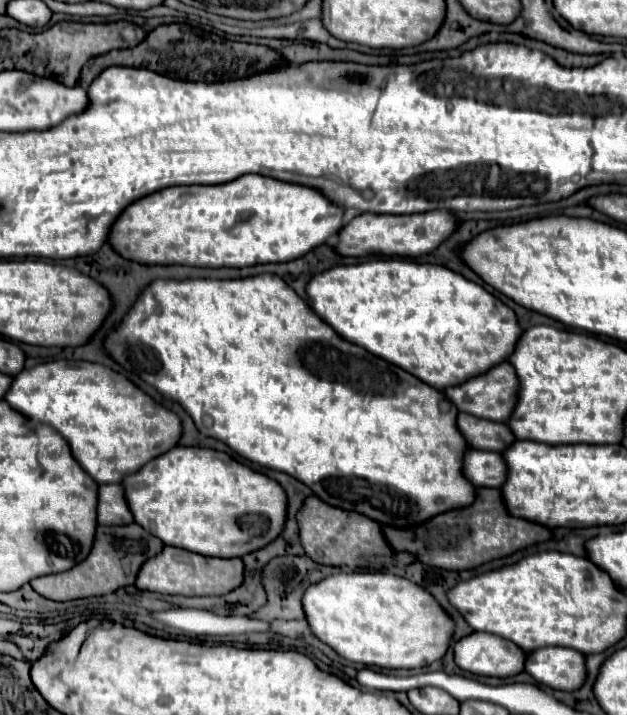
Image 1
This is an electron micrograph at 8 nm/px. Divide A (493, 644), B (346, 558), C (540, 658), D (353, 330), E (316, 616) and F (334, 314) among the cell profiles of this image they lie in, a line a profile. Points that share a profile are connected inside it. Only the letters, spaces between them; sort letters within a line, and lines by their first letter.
A
B
C
D F
E

